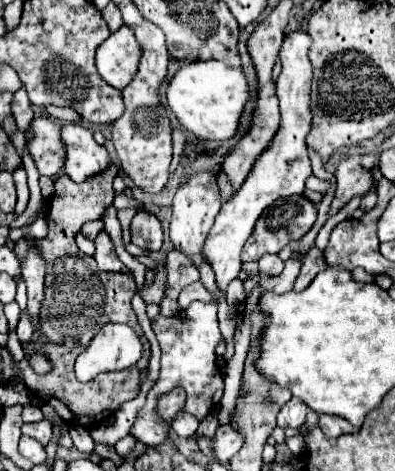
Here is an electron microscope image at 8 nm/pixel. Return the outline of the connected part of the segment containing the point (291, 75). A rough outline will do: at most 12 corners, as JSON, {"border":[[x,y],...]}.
{"border":[[311,37],[283,39],[281,127],[215,217],[205,257],[217,287],[241,271],[261,213],[311,175]]}

